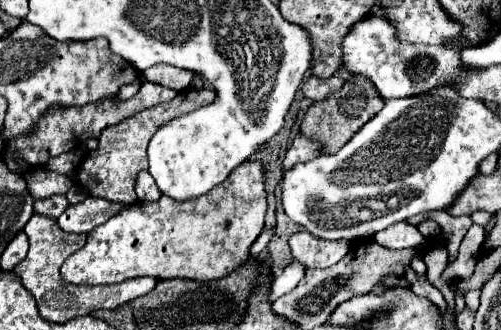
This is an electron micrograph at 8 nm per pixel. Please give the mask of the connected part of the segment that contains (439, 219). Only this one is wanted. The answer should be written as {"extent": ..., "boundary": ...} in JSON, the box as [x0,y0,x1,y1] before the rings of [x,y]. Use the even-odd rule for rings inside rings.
{"extent":[405,211,473,262],"boundary":[[[443,211],[428,212],[420,216],[418,214],[417,216],[407,218],[405,221],[417,226],[419,222],[427,218],[435,220],[439,224],[441,232],[444,232],[447,238],[449,238],[449,242],[446,246],[448,262],[453,262],[457,257],[461,240],[463,240],[465,234],[473,224],[471,217],[469,215],[451,216]]]}

